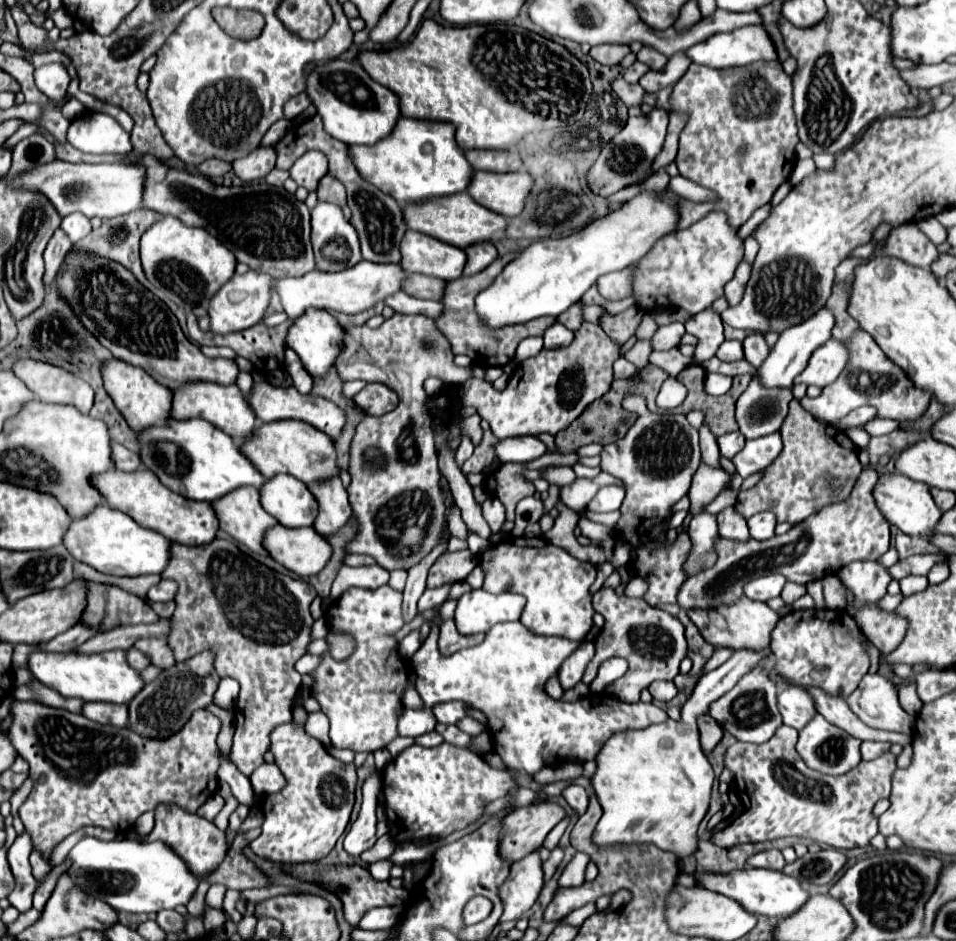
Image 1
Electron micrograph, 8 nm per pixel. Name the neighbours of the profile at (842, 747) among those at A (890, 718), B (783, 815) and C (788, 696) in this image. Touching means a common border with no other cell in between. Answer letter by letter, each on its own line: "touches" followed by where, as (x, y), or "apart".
A: apart
B: touches (817, 770)
C: touches (808, 722)

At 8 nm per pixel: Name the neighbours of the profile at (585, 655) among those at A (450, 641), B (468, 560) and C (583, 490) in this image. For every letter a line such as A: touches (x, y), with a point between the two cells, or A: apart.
A: apart
B: apart
C: apart

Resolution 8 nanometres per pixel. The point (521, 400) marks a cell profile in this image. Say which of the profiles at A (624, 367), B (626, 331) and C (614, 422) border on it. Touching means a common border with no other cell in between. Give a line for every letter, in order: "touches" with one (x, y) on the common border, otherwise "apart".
A: touches (612, 367)
B: touches (608, 336)
C: touches (574, 419)

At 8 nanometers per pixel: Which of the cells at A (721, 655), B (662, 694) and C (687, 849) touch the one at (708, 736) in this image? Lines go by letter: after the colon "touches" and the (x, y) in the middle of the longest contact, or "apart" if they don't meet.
A: apart
B: apart
C: touches (699, 734)

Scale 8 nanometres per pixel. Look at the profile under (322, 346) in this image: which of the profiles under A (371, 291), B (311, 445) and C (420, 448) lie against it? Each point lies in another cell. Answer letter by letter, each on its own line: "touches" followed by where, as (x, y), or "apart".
A: touches (316, 308)
B: apart
C: touches (341, 347)

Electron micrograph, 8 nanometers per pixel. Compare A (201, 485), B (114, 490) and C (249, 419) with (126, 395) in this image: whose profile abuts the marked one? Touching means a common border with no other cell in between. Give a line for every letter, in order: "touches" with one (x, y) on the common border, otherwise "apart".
A: touches (154, 425)
B: apart
C: touches (170, 403)

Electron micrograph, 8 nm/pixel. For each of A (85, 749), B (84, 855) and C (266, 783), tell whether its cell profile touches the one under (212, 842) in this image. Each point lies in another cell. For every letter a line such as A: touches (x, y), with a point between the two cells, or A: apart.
A: touches (175, 804)
B: touches (175, 854)
C: apart

